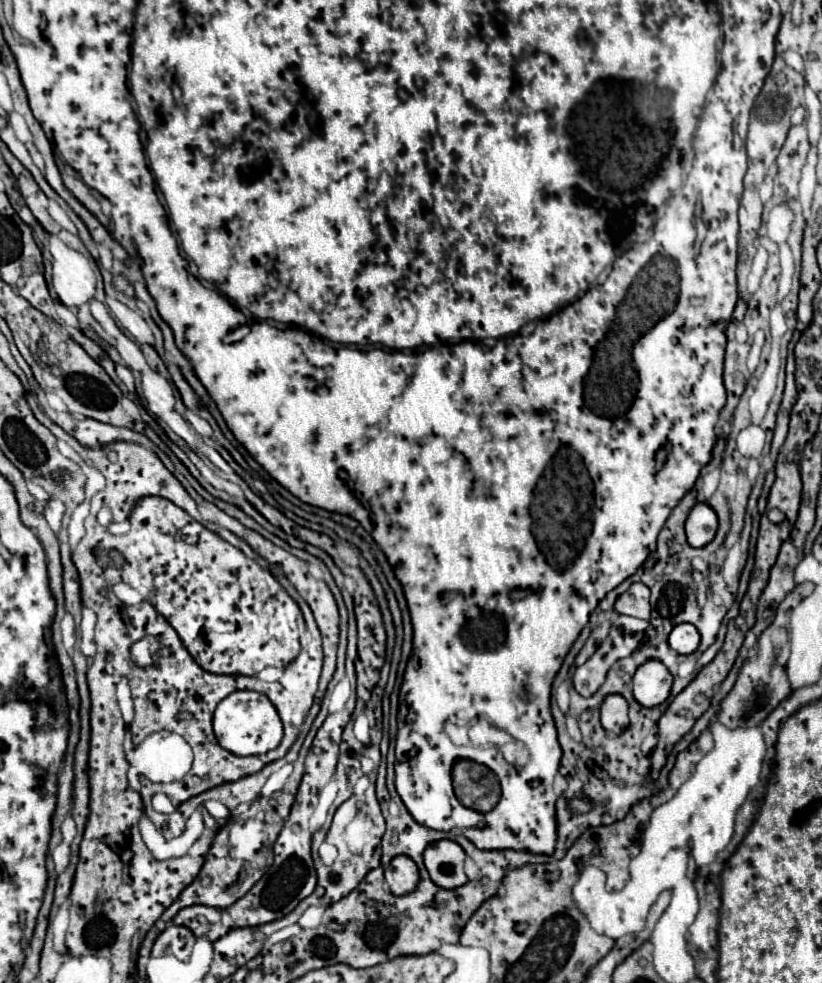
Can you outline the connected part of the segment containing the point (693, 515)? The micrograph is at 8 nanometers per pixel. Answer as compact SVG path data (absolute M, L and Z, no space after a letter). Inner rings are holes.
M700 502L690 510L686 520L686 538L690 546L694 548L706 546L714 538L716 528L718 528L718 518L708 504Z

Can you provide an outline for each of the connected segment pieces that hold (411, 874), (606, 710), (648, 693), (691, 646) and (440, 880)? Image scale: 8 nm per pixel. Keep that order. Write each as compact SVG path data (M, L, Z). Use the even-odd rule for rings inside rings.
M396 856L390 866L384 872L386 882L390 886L390 892L394 896L410 894L418 884L418 868L412 858L408 856Z
M610 694L600 706L602 726L608 732L622 734L628 726L628 702L620 694Z
M646 660L634 674L634 698L642 706L662 704L672 688L672 674L658 660Z
M678 624L670 632L668 642L670 642L670 648L674 648L678 654L692 654L700 644L700 634L692 624Z
M438 840L424 850L424 866L432 882L446 890L454 890L468 882L464 874L464 858L464 850L452 840Z

